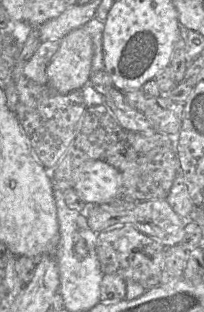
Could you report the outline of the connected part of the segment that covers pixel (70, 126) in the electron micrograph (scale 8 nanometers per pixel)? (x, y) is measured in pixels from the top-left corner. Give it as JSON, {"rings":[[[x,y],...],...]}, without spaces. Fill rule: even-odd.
{"rings":[[[60,40],[41,41],[16,81],[18,92],[16,116],[24,133],[30,140],[37,160],[47,171],[56,167],[73,142],[78,132],[78,124],[87,107],[82,90],[60,94],[49,85],[46,68],[57,52],[59,45]]]}

